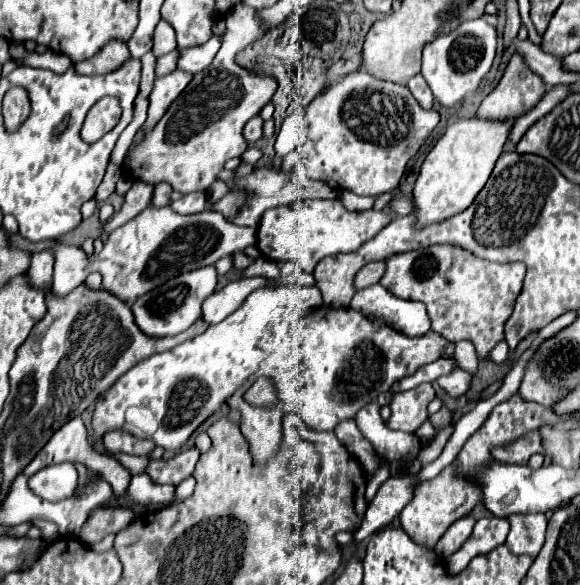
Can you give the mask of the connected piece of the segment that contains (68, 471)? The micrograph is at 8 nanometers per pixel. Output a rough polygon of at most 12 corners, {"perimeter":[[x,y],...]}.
{"perimeter":[[72,463],[50,465],[28,479],[34,495],[62,501],[78,487]]}

